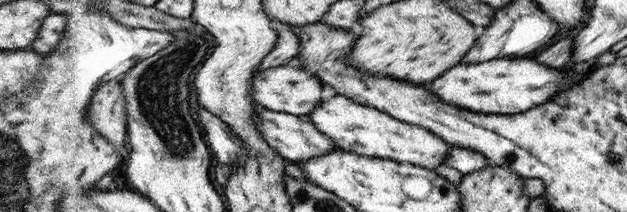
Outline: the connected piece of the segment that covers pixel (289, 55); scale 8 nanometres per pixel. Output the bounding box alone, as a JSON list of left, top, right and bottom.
[258,21,303,71]

